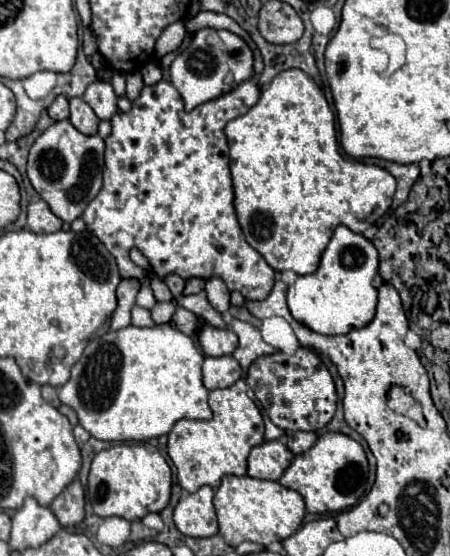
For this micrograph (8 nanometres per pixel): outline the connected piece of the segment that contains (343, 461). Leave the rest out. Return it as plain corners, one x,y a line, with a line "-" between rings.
325,433
309,451
295,457
279,483
301,493
309,513
337,513
359,503
367,489
367,475
369,467
361,443
343,433

